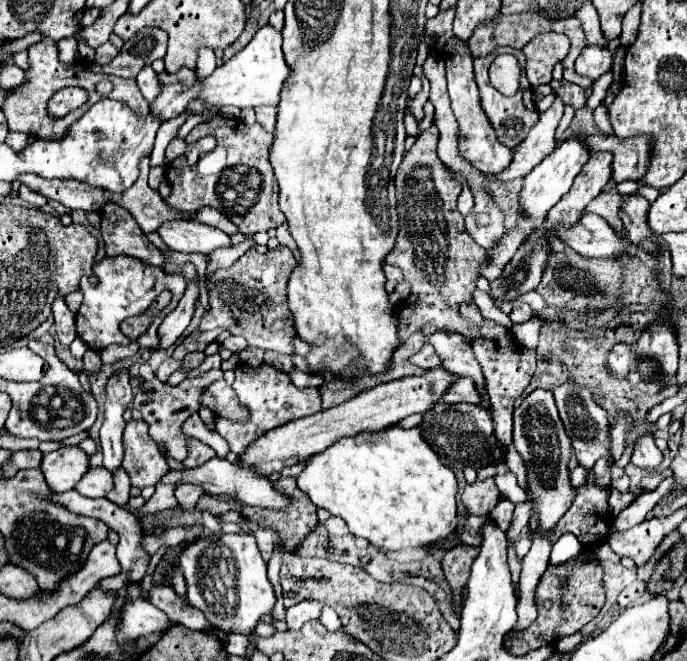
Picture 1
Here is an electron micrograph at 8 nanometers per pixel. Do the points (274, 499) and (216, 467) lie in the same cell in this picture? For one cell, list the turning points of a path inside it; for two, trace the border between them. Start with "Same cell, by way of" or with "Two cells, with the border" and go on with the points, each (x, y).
Same cell, by way of (245, 483)

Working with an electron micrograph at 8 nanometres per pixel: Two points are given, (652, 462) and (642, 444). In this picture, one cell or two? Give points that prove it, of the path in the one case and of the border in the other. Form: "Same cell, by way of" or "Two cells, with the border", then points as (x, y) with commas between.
Same cell, by way of (648, 453)

